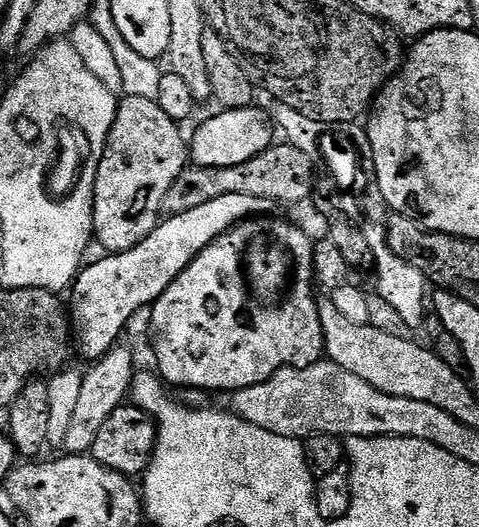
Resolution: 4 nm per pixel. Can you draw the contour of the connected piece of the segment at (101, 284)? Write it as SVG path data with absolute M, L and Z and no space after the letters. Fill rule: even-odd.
M224 195L216 200L211 200L206 204L201 204L198 208L183 214L172 214L163 217L159 221L155 230L146 239L140 241L135 247L128 248L119 254L107 253L106 262L94 262L83 265L78 271L77 278L72 283L68 298L68 317L70 329L72 331L72 342L76 347L76 354L89 360L97 360L104 357L111 349L119 345L118 337L122 334L122 329L141 312L153 307L158 295L163 294L172 283L184 272L184 268L190 266L192 260L204 248L208 248L225 230L230 230L240 222L245 222L251 216L266 216L271 213L272 202L268 199L257 198L250 195Z

